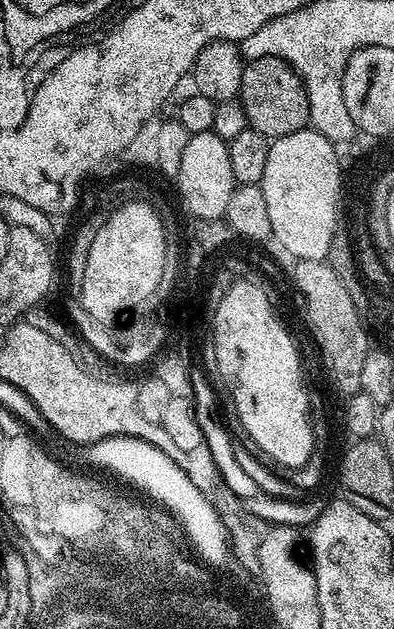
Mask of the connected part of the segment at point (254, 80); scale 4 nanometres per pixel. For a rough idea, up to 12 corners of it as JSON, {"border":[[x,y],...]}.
{"border":[[278,56],[245,65],[238,97],[269,140],[304,129],[306,88]]}

